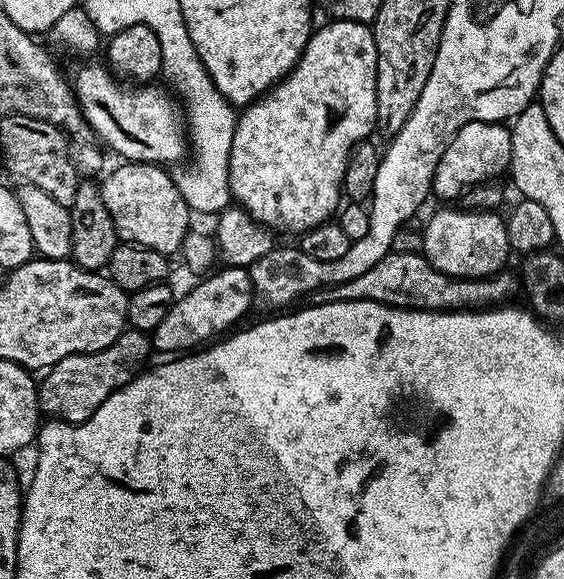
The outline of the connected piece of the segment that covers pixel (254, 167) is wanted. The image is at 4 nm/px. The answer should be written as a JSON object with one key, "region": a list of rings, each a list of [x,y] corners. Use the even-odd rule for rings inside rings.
{"region":[[[331,20],[325,26],[320,26],[311,31],[308,36],[306,48],[300,51],[300,58],[296,61],[292,71],[284,75],[271,90],[261,93],[250,105],[239,111],[234,128],[233,144],[229,156],[229,188],[235,205],[241,210],[246,210],[253,220],[262,226],[267,226],[273,232],[281,230],[284,234],[299,236],[306,230],[313,230],[315,226],[329,221],[337,213],[342,202],[344,177],[346,176],[348,161],[351,160],[353,147],[365,141],[376,128],[376,45],[372,35],[371,25],[363,22],[349,22],[347,20]]]}

